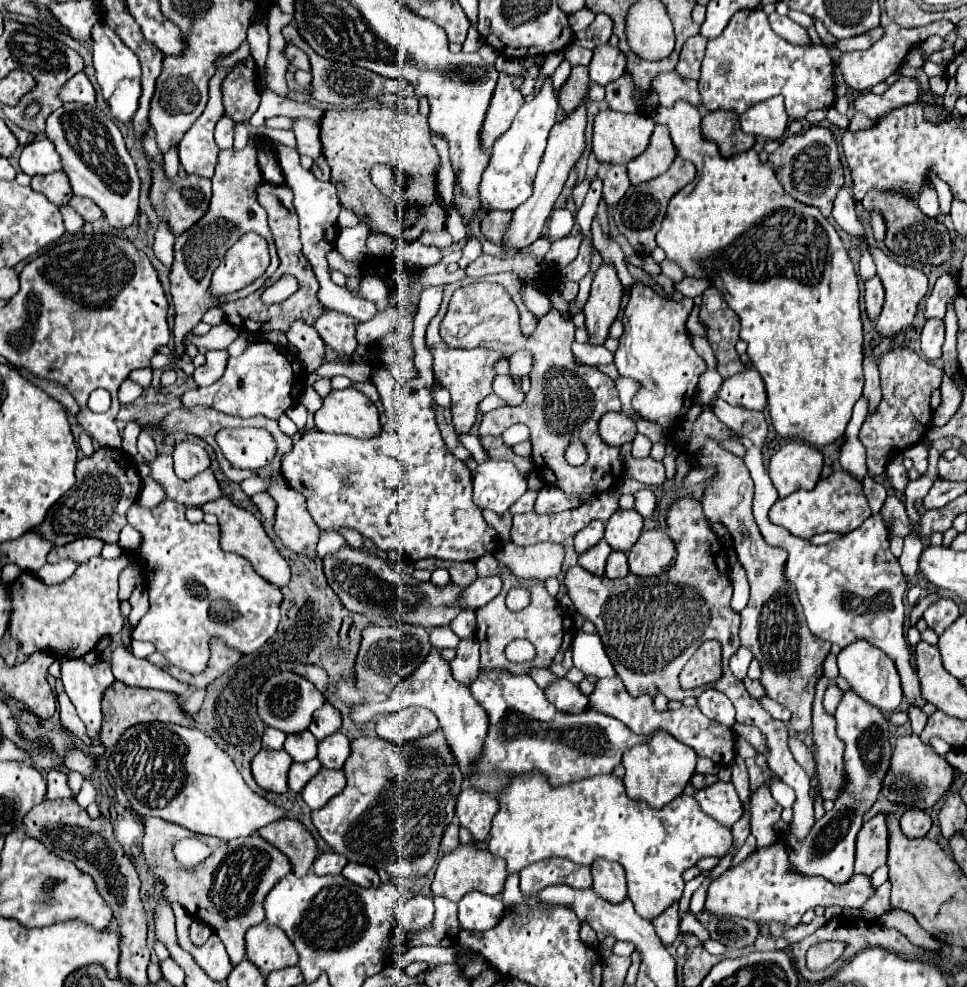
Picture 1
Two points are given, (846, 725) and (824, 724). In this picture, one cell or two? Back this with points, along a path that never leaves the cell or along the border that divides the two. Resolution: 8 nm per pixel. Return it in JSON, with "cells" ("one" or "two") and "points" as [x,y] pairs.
{"cells":"two","points":[[834,715],[837,721],[837,736],[845,743],[845,756],[842,757],[844,781],[841,788],[838,789],[838,794],[834,801]]}

